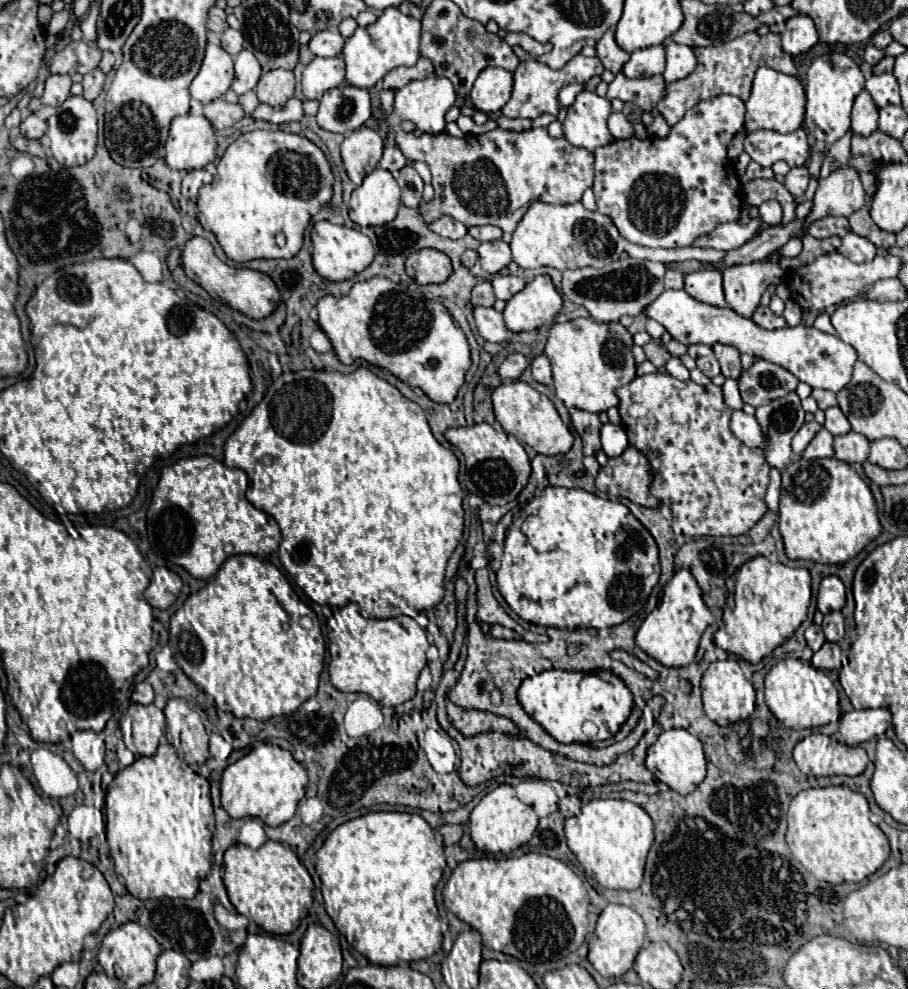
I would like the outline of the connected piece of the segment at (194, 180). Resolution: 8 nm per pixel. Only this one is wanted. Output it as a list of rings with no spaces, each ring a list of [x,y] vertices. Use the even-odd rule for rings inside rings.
[[[188,170],[188,174],[182,180],[182,196],[196,200],[198,190],[208,184],[212,180],[212,176],[206,170]]]

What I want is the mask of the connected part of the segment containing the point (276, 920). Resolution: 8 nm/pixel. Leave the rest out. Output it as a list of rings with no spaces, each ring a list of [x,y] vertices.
[[[268,840],[258,850],[252,850],[246,844],[232,844],[224,852],[224,878],[222,880],[228,890],[228,898],[230,898],[232,906],[238,910],[238,914],[248,918],[250,922],[256,922],[270,934],[294,932],[298,928],[300,920],[308,916],[308,908],[312,906],[312,886],[314,884],[312,884],[308,870],[300,864],[298,856],[288,846],[274,842],[274,840]]]

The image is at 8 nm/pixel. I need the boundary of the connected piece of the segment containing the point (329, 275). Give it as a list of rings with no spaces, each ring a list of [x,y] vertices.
[[[316,222],[312,228],[312,262],[314,268],[320,276],[324,276],[326,280],[332,282],[340,282],[340,280],[350,280],[356,274],[360,274],[364,268],[370,266],[370,262],[374,260],[376,254],[370,238],[366,234],[362,234],[360,230],[354,228],[346,228],[346,226],[338,226],[332,222]]]

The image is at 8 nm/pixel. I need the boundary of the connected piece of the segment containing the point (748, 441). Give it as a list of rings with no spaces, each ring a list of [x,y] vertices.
[[[734,410],[732,412],[730,428],[732,428],[732,434],[742,444],[746,444],[748,448],[760,448],[764,444],[764,436],[762,436],[762,430],[760,430],[756,418],[744,414],[742,410]]]

